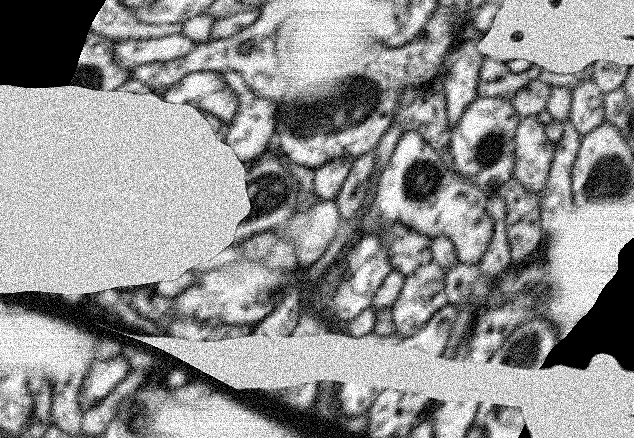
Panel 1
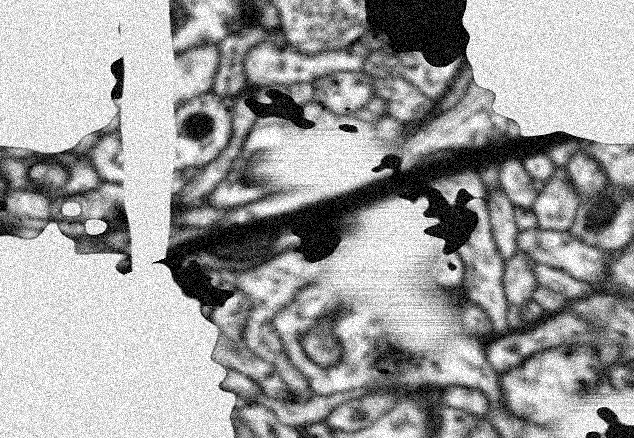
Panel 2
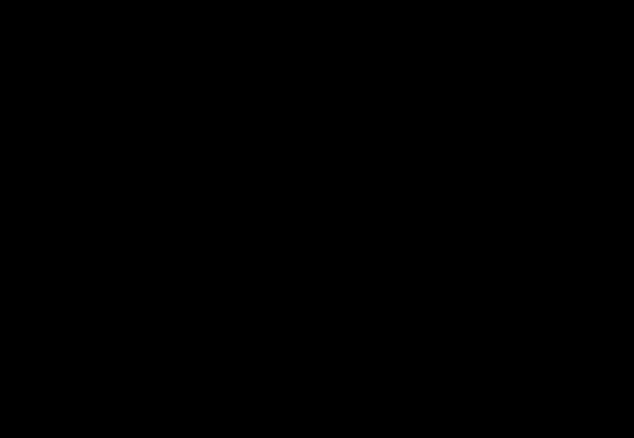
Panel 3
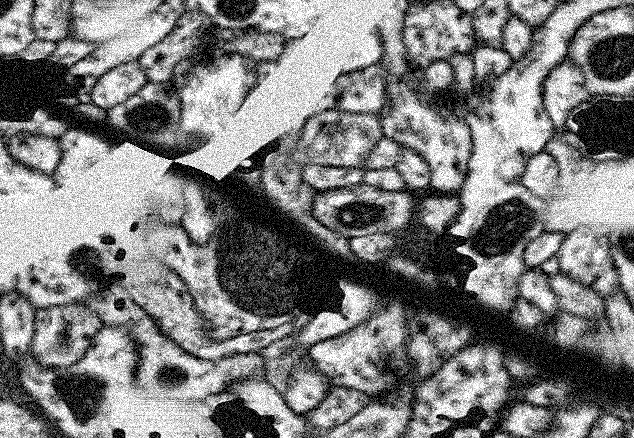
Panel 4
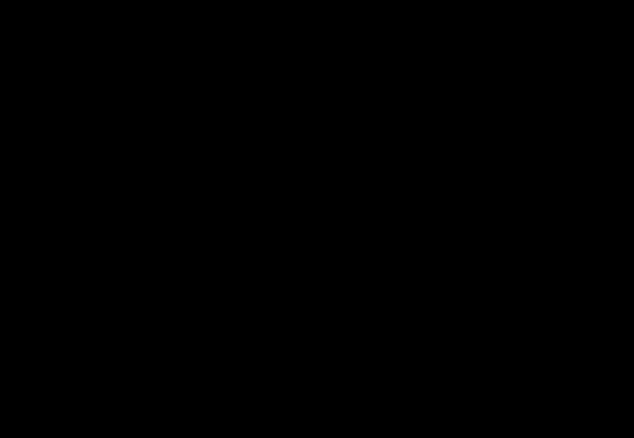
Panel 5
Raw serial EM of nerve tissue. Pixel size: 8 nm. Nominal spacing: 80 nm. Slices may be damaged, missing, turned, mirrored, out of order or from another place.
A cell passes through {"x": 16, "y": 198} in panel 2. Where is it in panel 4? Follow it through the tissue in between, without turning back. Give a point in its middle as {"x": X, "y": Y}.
{"x": 43, "y": 156}

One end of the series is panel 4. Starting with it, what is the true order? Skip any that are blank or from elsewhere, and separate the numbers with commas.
4, 1, 2

